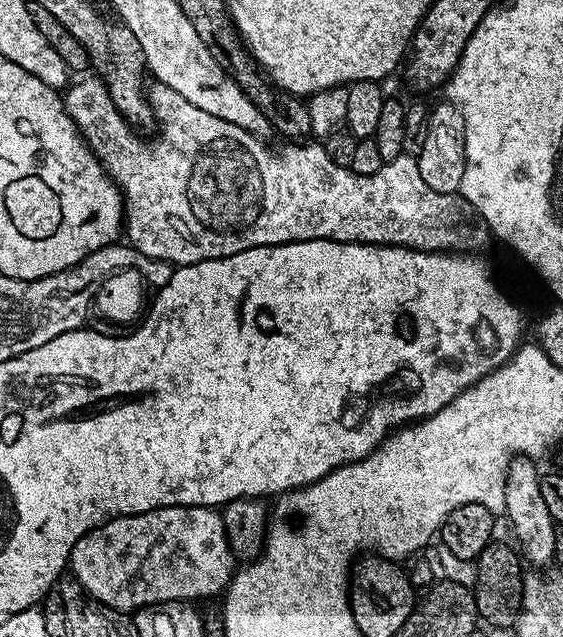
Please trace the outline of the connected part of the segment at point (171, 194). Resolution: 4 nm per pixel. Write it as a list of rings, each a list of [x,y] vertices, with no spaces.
[[[86,77],[77,78],[80,80],[77,81],[76,87],[69,86],[63,92],[64,108],[68,110],[68,116],[72,118],[74,125],[80,131],[80,136],[88,142],[88,148],[95,153],[96,160],[103,165],[104,172],[120,188],[124,205],[122,231],[126,236],[127,246],[151,259],[161,259],[173,265],[201,263],[211,259],[230,257],[234,253],[242,253],[246,249],[254,249],[255,247],[273,247],[279,243],[297,243],[298,241],[310,241],[311,239],[333,239],[336,243],[378,243],[390,247],[413,247],[416,251],[476,253],[481,250],[480,246],[487,239],[490,239],[488,227],[484,224],[483,219],[474,218],[472,206],[459,193],[455,195],[434,193],[434,189],[430,189],[430,185],[426,185],[426,181],[422,181],[422,175],[418,173],[415,158],[407,154],[385,161],[382,169],[378,169],[378,173],[373,175],[356,175],[349,171],[347,167],[334,165],[334,161],[330,161],[330,157],[326,153],[323,142],[320,141],[304,141],[299,145],[284,145],[288,147],[282,148],[279,155],[278,152],[271,151],[267,147],[269,144],[265,140],[246,133],[246,129],[238,129],[238,125],[230,125],[230,121],[222,121],[222,117],[214,117],[210,113],[205,113],[203,109],[198,109],[198,105],[190,105],[190,101],[186,101],[186,97],[174,93],[174,89],[157,82],[151,84],[147,96],[149,103],[152,105],[154,123],[158,131],[160,127],[160,136],[147,143],[144,140],[147,138],[141,137],[137,132],[133,131],[128,126],[128,122],[122,117],[122,113],[118,113],[104,80],[99,77],[82,78]]]

